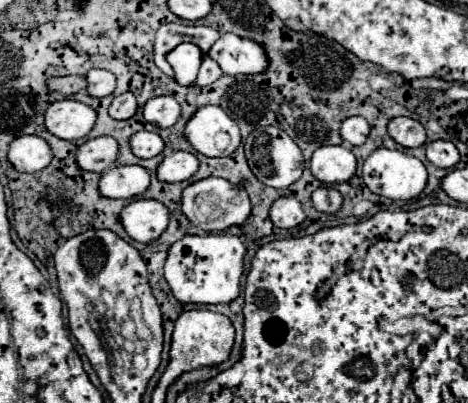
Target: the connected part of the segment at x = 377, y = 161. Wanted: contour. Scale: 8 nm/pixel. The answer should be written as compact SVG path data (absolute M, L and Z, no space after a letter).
M376 149L364 161L362 179L368 185L368 189L376 195L382 195L388 199L398 199L398 201L408 201L424 191L424 187L428 183L428 171L422 165L422 161L412 155L406 155L396 149Z

